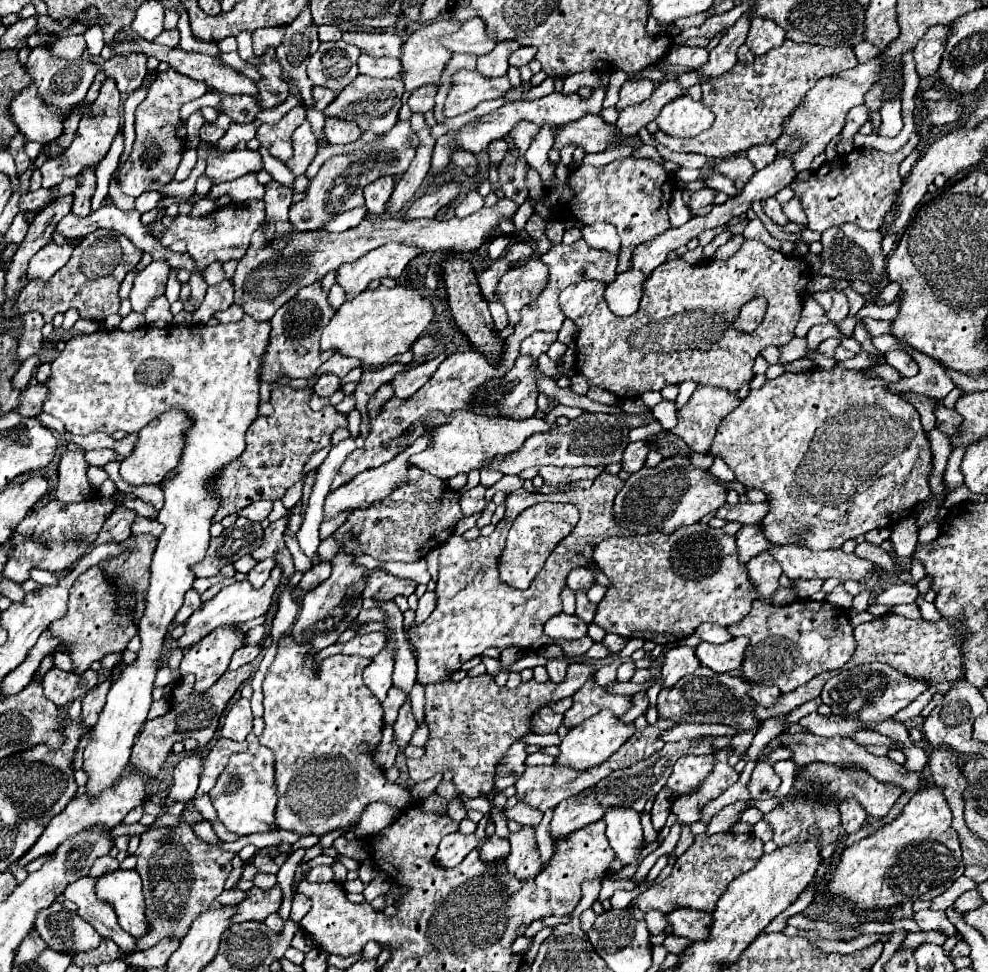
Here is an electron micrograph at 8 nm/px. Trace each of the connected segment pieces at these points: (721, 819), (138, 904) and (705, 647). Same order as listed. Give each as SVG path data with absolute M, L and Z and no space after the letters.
M742 801L724 807L711 820L707 828L707 834L726 833L730 828L738 823L738 817L741 812L751 807Z
M114 871L102 875L96 883L96 895L114 905L118 923L134 937L144 937L150 931L146 923L146 903L142 895L142 879L136 871Z
M734 637L730 643L724 643L724 645L700 643L696 647L696 655L704 667L710 667L716 673L726 673L742 667L746 645L748 645L748 639L744 637Z

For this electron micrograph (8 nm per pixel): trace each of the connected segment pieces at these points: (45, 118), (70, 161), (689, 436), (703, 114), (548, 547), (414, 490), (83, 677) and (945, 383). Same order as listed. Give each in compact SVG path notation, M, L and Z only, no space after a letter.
M30 85L22 95L14 97L10 103L10 117L18 123L18 129L26 135L28 141L38 141L42 145L58 139L64 133L66 113L60 115L38 93L36 85Z
M106 79L102 89L100 89L100 95L98 99L92 103L92 113L94 117L82 117L80 121L80 127L78 127L78 133L72 141L72 145L68 147L66 153L62 153L60 157L56 159L48 159L42 167L40 167L40 173L42 173L42 187L44 189L50 189L50 187L56 187L62 179L66 177L76 177L84 167L94 167L98 165L104 155L108 153L110 145L112 145L112 139L116 137L118 129L120 129L120 93L116 89L116 83L112 79Z
M698 387L692 397L688 399L688 403L678 411L678 425L674 429L670 429L670 433L678 433L678 437L692 447L696 453L708 453L712 439L716 435L716 429L720 425L720 421L734 411L740 405L740 397L738 393L730 393L724 387Z
M682 97L668 103L660 111L656 123L660 131L672 137L696 137L714 123L714 113L704 103L694 101L692 97Z
M538 503L526 509L524 515L518 515L508 533L504 557L500 559L500 579L516 589L526 589L544 567L548 555L556 549L556 545L572 533L578 519L578 509L574 505L562 503Z
M418 467L410 469L410 481L394 489L386 499L372 503L366 509L350 513L348 521L334 533L334 537L350 553L368 553L378 561L414 563L434 547L444 545L456 523L464 517L460 509L460 493L452 491L448 481L434 479Z
M52 667L42 679L46 699L50 699L58 707L64 707L74 699L84 697L96 685L98 685L98 673L92 669L78 675L78 673L66 673L62 669Z
M904 345L904 349L912 359L916 359L920 373L916 377L901 378L898 383L887 384L888 390L894 393L914 391L914 393L922 393L928 397L936 397L937 400L944 399L954 389L954 383L946 375L944 367L932 361L928 355L922 355L920 351L910 349L908 345Z

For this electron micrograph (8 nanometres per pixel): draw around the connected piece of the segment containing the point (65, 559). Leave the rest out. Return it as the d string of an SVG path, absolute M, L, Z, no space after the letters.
M98 497L94 501L82 503L58 503L56 499L48 501L42 509L32 511L14 531L8 547L8 561L4 567L6 579L14 583L24 583L30 579L34 567L62 575L72 567L72 563L86 553L88 545L96 539L98 529L106 521L106 515L114 509L114 501Z

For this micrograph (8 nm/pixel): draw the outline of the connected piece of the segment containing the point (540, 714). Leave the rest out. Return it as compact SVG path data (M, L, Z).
M540 707L530 719L530 731L532 733L540 733L540 735L556 733L558 725L562 723L562 719L564 717L560 713L554 713L550 707Z

